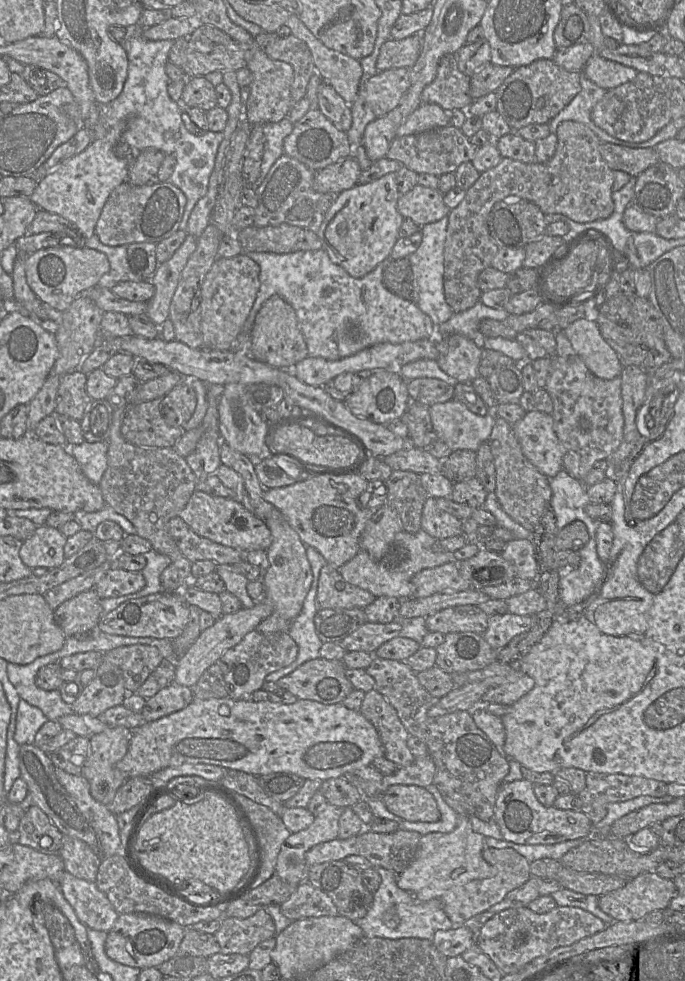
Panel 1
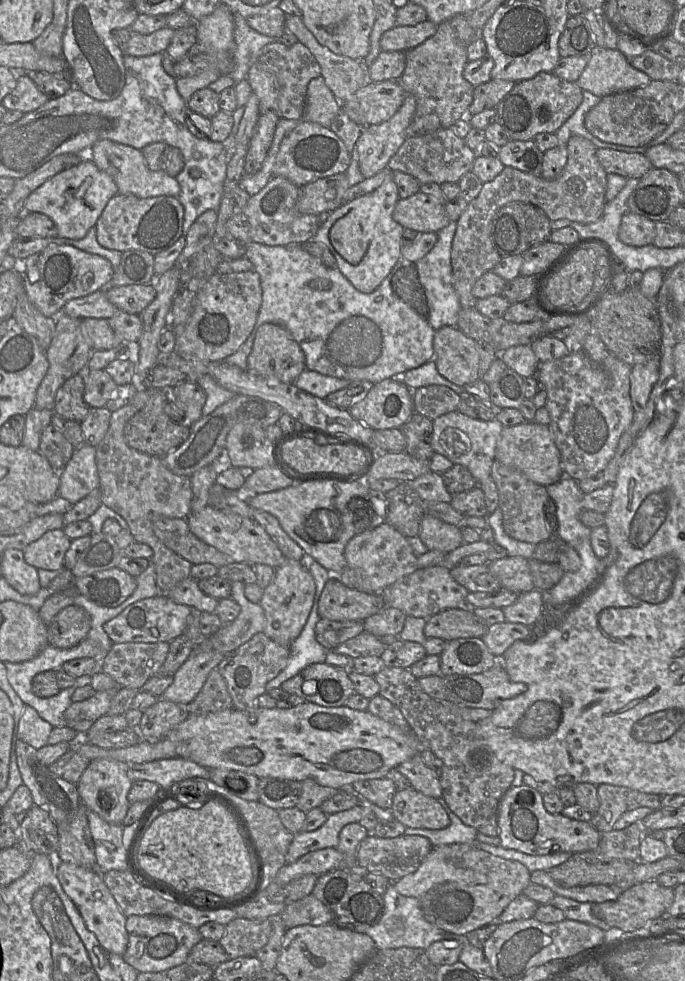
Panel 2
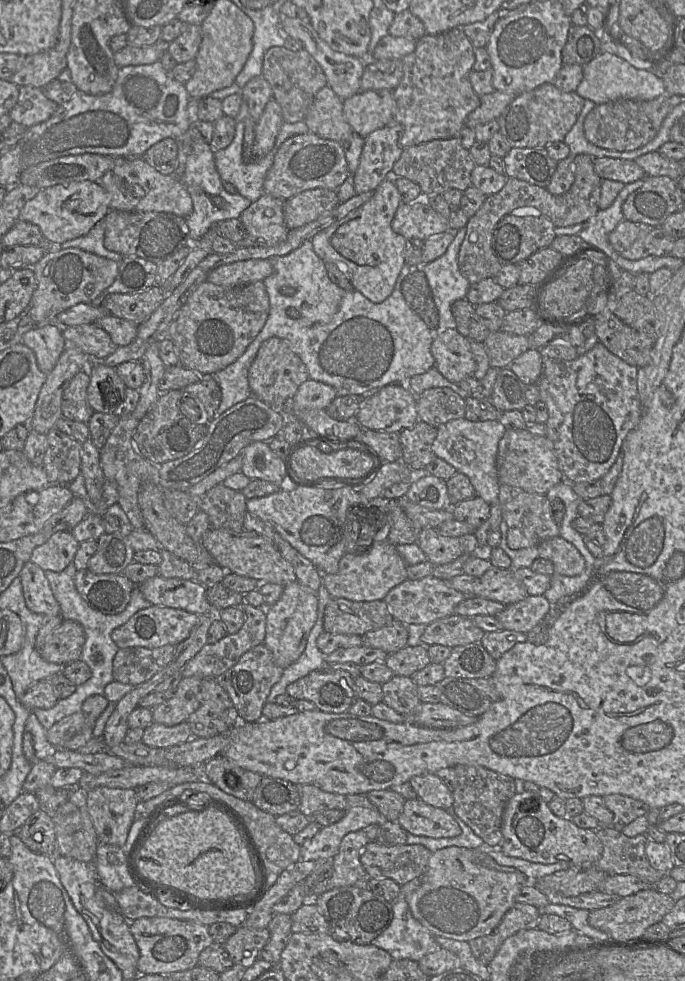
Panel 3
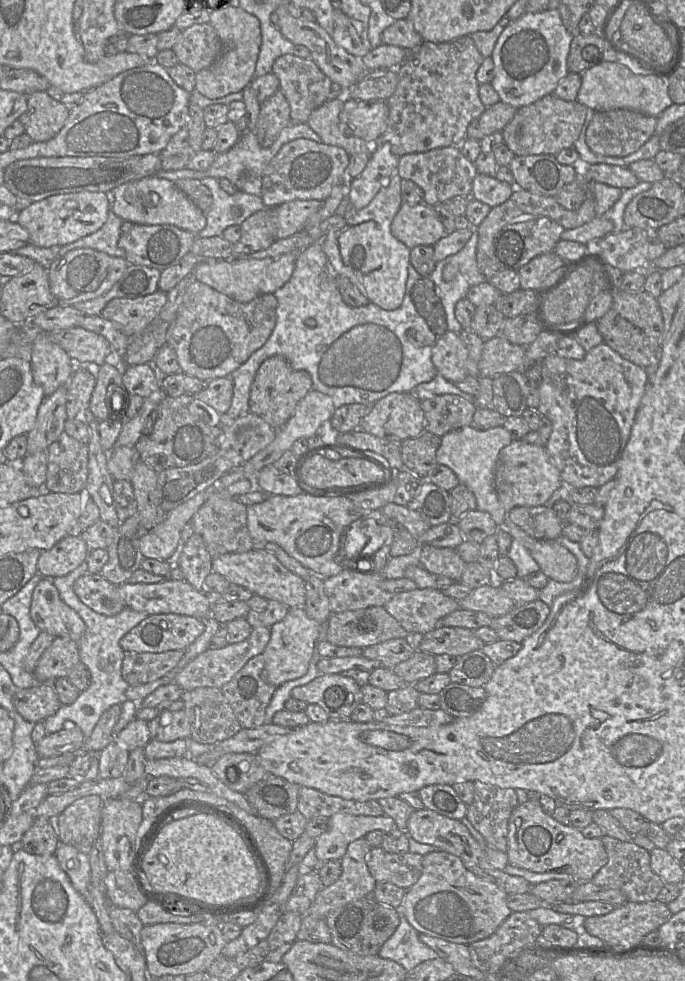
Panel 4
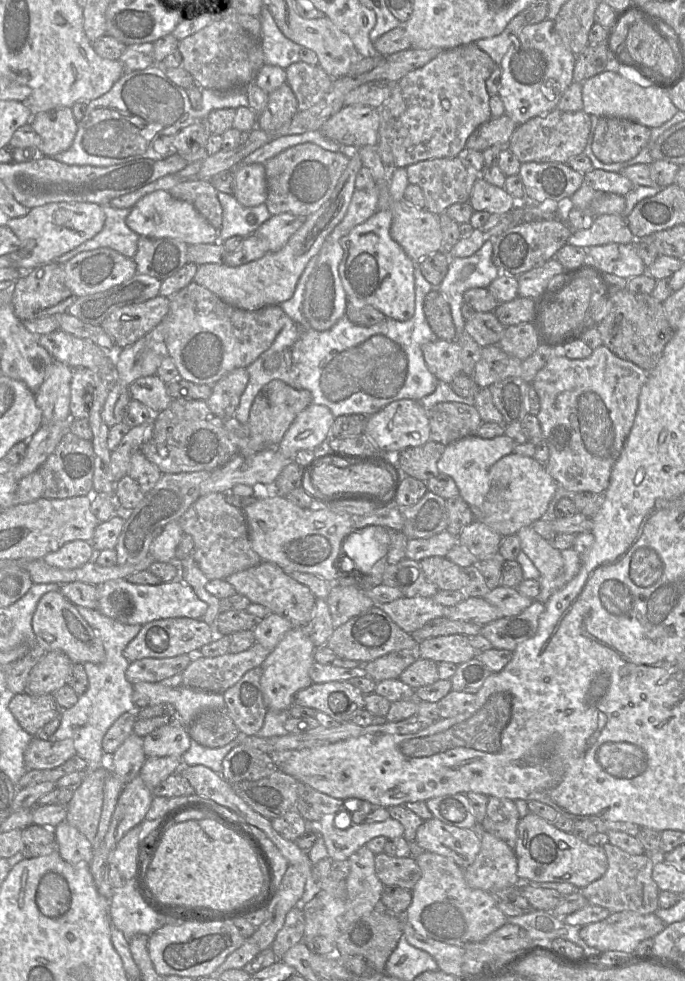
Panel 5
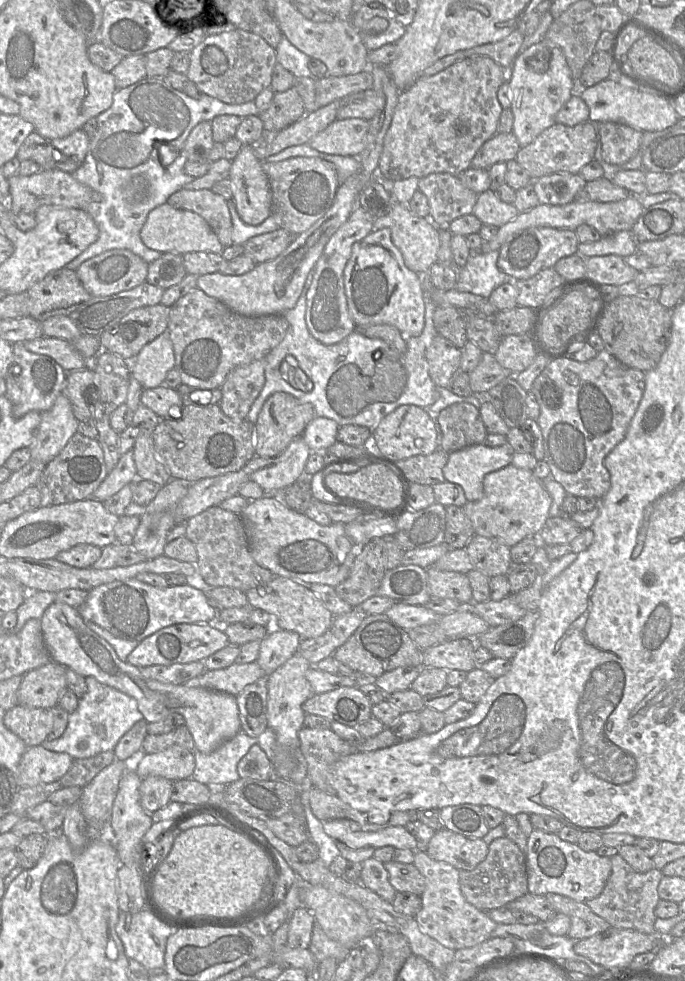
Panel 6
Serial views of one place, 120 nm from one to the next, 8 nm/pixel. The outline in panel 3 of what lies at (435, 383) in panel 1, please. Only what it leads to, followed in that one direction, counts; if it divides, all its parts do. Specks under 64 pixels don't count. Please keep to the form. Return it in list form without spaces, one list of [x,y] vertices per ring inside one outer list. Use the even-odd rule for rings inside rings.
[[[430,388],[416,397],[419,420],[434,427],[465,418],[465,399],[450,388]]]

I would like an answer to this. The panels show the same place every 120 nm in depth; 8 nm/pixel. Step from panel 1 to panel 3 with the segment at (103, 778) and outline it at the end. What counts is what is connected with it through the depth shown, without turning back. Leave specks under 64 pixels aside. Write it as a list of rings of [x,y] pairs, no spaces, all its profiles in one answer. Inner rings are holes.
[[[96,787],[89,790],[87,810],[98,842],[124,847],[137,804],[135,789]]]

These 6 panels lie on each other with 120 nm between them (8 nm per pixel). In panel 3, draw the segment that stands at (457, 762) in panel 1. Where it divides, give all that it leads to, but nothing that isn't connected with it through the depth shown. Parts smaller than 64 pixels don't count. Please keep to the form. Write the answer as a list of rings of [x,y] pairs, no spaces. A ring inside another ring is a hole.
[[[394,675],[382,684],[383,702],[406,719],[412,717],[421,704],[418,686],[411,677]],[[460,764],[454,769],[457,787],[452,791],[452,808],[487,845],[501,847],[503,813],[508,801],[517,793],[514,779],[480,765]]]

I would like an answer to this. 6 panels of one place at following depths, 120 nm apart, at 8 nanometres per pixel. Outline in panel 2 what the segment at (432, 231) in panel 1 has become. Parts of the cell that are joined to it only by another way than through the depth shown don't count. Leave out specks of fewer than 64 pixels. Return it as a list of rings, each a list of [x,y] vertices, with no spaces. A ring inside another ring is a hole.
[[[450,221],[447,226],[437,233],[437,242],[430,252],[415,262],[419,279],[424,286],[424,291],[429,305],[427,321],[435,331],[444,326],[456,327],[458,315],[462,309],[453,287],[451,266],[451,248],[456,228],[456,222]]]

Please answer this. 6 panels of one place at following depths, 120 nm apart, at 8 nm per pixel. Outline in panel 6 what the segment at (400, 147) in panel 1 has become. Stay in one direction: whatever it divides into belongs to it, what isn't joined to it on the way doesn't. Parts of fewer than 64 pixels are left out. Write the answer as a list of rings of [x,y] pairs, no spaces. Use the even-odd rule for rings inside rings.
[[[433,173],[420,178],[418,190],[427,197],[429,219],[437,227],[447,227],[456,218],[472,214],[478,196],[463,184],[460,175],[449,173]]]

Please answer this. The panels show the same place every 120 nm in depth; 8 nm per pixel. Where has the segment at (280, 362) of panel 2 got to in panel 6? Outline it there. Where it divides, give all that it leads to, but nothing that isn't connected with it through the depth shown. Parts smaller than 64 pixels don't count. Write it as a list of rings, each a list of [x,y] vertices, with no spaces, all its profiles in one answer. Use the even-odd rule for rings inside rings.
[[[275,392],[264,402],[256,423],[255,456],[273,458],[281,455],[288,445],[299,438],[308,423],[316,416],[312,404],[304,403],[286,392]]]

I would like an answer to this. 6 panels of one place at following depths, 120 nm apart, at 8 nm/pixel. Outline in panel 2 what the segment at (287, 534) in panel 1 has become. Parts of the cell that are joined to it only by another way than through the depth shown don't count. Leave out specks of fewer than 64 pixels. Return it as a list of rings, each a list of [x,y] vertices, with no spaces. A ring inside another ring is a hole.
[[[286,559],[275,569],[271,583],[263,589],[260,605],[265,613],[264,634],[278,644],[289,646],[302,632],[310,614],[315,583],[307,562]]]

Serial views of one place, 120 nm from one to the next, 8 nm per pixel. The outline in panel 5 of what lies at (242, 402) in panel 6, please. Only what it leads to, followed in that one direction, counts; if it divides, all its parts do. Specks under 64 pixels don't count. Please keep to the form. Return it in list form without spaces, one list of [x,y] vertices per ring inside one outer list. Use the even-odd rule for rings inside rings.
[[[238,368],[226,374],[212,385],[212,393],[206,404],[220,418],[233,418],[249,381],[246,368]]]

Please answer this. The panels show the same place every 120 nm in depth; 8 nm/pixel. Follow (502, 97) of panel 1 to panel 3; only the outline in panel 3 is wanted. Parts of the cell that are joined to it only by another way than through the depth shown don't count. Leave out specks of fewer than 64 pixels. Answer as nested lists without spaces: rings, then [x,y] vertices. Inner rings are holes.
[[[553,83],[516,95],[497,119],[500,133],[512,148],[545,148],[551,142],[564,142],[577,121],[585,99],[575,92],[564,92]]]

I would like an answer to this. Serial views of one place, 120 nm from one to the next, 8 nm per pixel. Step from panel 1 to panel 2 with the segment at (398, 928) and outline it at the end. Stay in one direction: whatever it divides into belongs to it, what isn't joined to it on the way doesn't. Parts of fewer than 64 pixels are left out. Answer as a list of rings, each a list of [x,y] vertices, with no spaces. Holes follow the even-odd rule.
[[[393,883],[389,884],[382,897],[385,904],[385,912],[380,922],[368,929],[366,932],[366,934],[375,942],[378,949],[395,949],[401,947],[409,947],[426,950],[433,942],[445,939],[445,933],[449,933],[438,928],[425,918],[420,906],[419,899],[399,894],[395,890]]]

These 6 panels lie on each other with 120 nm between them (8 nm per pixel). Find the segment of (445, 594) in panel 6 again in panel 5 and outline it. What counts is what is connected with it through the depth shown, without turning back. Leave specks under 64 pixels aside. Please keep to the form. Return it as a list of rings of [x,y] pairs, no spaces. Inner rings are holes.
[[[432,556],[420,561],[426,578],[435,584],[438,590],[462,590],[466,587],[466,575],[463,568],[452,563],[446,557]]]

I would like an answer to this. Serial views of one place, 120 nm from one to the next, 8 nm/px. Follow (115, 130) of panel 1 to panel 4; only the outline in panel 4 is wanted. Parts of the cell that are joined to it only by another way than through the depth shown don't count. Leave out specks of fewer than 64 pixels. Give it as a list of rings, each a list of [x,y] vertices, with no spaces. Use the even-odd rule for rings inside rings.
[[[75,192],[58,194],[47,197],[43,200],[33,202],[22,211],[15,213],[15,218],[10,221],[17,221],[29,233],[29,244],[37,247],[63,246],[98,231],[106,222],[109,212],[109,201],[104,192]]]

